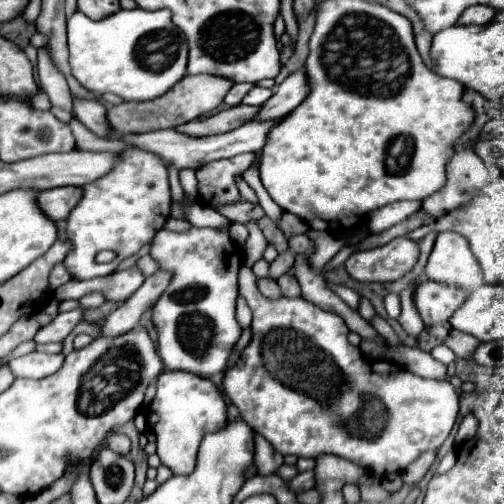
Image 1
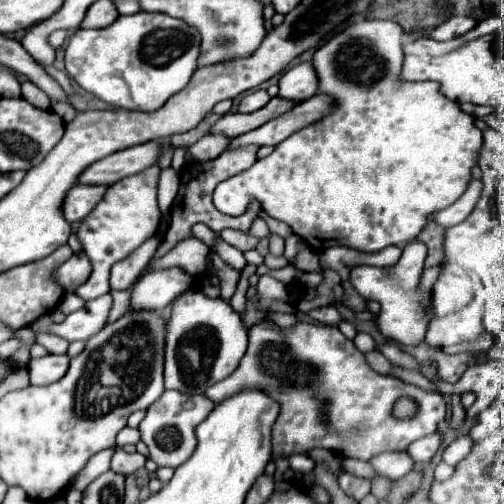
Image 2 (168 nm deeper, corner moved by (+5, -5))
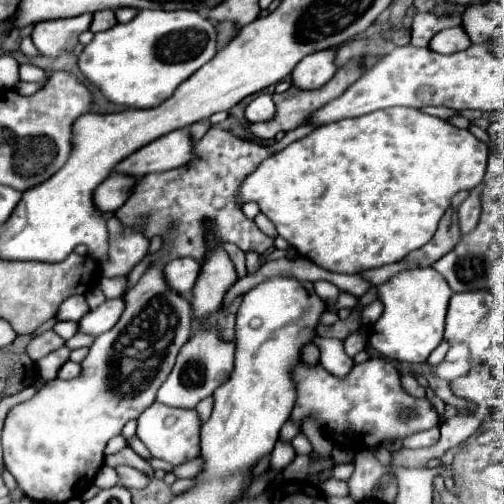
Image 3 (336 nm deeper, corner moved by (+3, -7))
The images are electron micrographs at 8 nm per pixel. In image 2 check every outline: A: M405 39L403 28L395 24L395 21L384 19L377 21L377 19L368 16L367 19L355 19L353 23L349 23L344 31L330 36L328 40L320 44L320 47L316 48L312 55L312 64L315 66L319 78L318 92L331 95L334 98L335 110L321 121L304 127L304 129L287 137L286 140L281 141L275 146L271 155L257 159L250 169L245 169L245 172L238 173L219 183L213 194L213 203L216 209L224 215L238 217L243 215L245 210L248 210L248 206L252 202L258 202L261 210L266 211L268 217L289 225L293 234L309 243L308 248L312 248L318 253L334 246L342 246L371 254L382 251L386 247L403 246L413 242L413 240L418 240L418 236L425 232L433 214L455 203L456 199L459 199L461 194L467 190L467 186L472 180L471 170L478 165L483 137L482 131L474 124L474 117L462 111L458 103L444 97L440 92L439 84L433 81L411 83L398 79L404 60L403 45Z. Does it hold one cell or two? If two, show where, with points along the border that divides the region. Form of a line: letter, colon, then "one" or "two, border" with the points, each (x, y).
A: one

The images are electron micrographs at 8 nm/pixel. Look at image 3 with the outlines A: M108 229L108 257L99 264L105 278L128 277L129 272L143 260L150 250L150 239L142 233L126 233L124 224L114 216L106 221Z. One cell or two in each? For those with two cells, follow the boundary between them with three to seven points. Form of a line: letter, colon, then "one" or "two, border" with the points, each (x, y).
A: one

